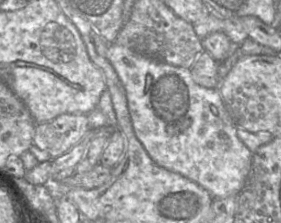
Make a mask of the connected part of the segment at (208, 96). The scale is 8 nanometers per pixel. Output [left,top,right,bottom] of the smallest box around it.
[106,42,252,198]

